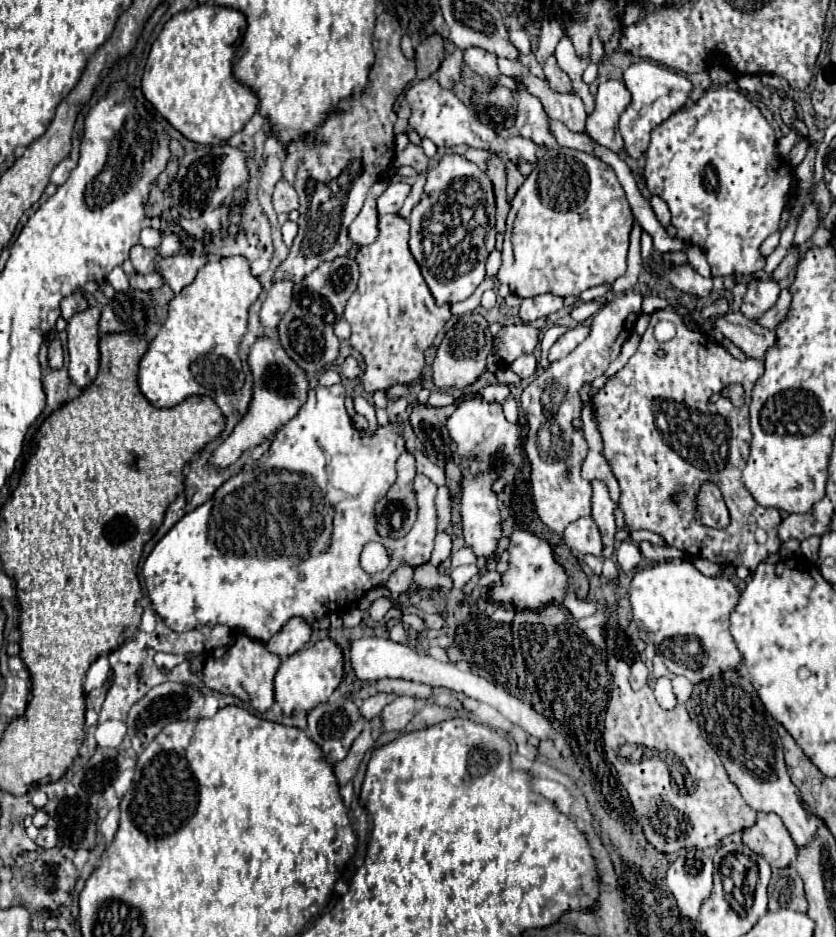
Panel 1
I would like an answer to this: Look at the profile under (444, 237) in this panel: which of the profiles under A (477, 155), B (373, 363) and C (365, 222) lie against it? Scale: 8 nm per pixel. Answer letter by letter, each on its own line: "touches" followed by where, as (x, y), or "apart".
A: touches (473, 162)
B: touches (420, 268)
C: apart

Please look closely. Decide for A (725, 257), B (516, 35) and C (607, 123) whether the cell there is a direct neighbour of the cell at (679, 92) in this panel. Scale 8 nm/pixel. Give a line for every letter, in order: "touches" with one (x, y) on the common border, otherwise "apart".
A: touches (660, 124)
B: apart
C: touches (622, 112)

